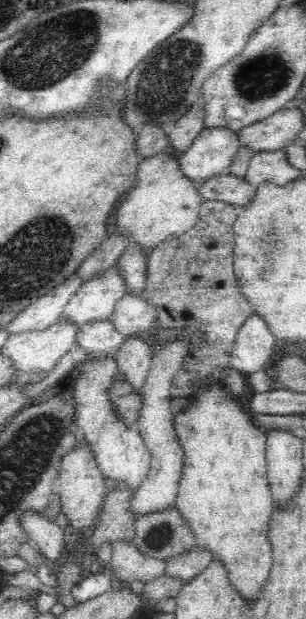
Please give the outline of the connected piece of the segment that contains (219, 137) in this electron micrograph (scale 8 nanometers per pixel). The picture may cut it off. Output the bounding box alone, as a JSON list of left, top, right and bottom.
[179,127,239,186]

